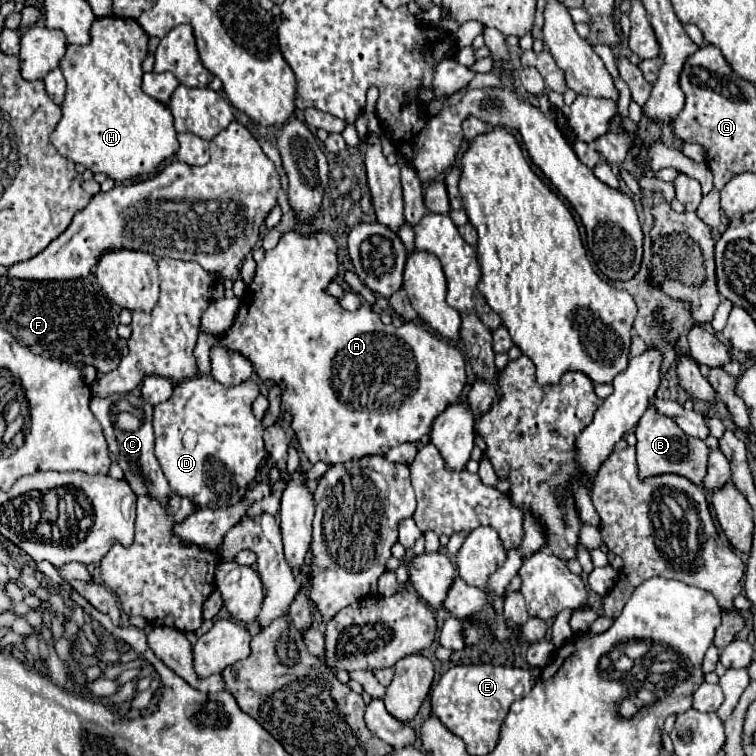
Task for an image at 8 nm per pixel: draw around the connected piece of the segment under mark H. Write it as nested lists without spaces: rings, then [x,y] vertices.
[[[115,15],[95,19],[89,35],[91,41],[87,45],[69,45],[61,59],[59,67],[67,79],[67,93],[61,105],[63,117],[51,133],[51,143],[63,157],[71,159],[73,163],[81,163],[93,173],[107,173],[115,181],[145,177],[179,149],[169,107],[145,95],[141,89],[141,63],[147,57],[149,37],[135,19]]]

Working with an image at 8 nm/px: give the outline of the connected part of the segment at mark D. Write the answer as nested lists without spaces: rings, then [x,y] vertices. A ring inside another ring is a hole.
[[[193,377],[179,385],[175,385],[169,401],[155,405],[153,429],[155,429],[155,457],[161,463],[161,469],[171,485],[171,489],[189,497],[197,503],[197,507],[217,509],[219,505],[237,503],[253,477],[257,475],[259,463],[265,457],[263,447],[263,425],[255,419],[251,411],[251,403],[259,395],[259,387],[255,381],[243,381],[235,387],[223,387],[213,377]]]

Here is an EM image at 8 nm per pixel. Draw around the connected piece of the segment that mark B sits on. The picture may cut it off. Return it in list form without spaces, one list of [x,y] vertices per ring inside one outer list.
[[[653,407],[645,411],[641,421],[635,429],[637,435],[637,465],[639,465],[639,479],[663,475],[663,473],[675,473],[681,477],[687,477],[695,485],[703,485],[703,477],[707,471],[707,455],[709,447],[697,439],[687,437],[669,417],[659,415]]]

